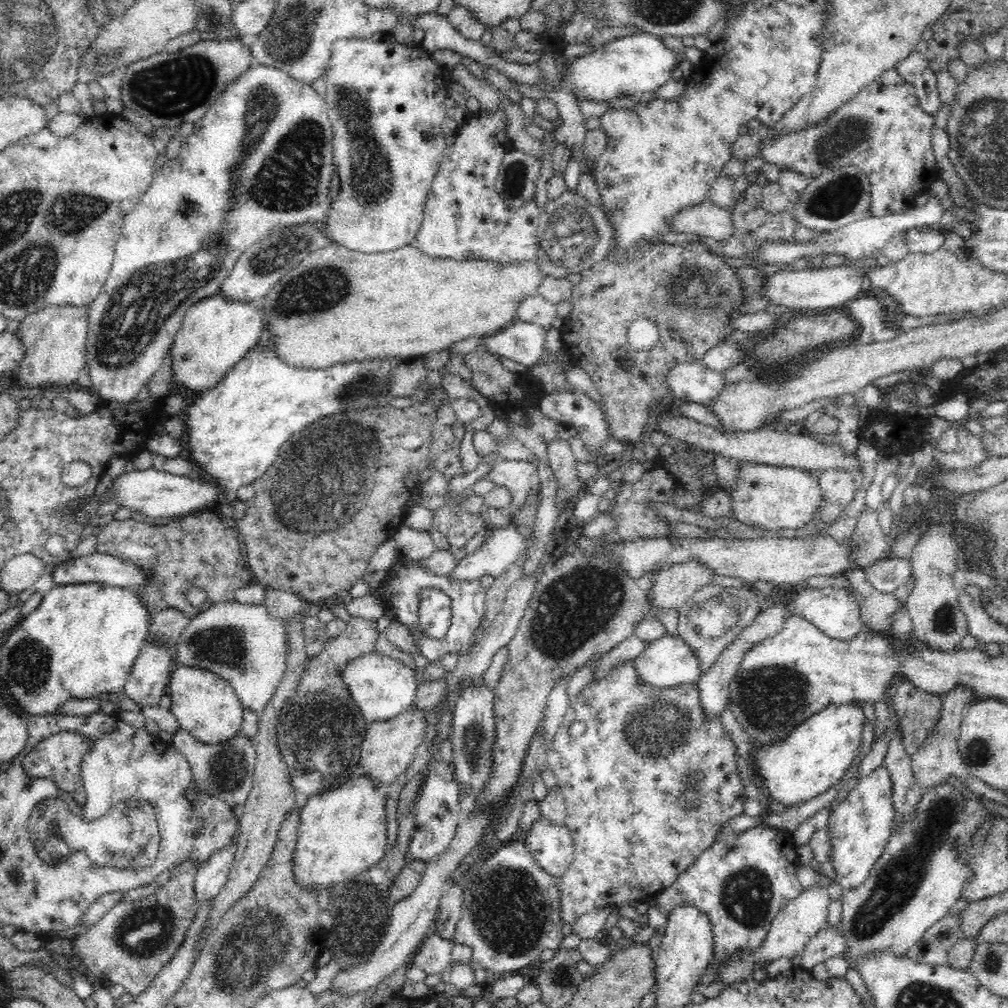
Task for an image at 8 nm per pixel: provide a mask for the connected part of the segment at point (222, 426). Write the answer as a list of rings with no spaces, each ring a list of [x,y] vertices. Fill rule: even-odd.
[[[273,336],[269,338],[268,344],[265,346],[259,345],[254,346],[236,366],[233,366],[232,369],[228,370],[224,374],[224,378],[210,390],[202,392],[197,400],[188,408],[188,418],[186,418],[186,428],[187,433],[183,438],[183,442],[186,444],[186,456],[196,463],[202,472],[206,472],[211,480],[214,480],[214,483],[220,487],[222,490],[222,499],[221,501],[226,503],[236,502],[237,492],[242,486],[253,485],[255,480],[258,480],[260,476],[266,473],[266,470],[274,464],[282,446],[294,435],[302,430],[305,430],[310,424],[318,422],[322,418],[331,417],[333,414],[350,412],[353,410],[364,410],[370,407],[380,407],[388,405],[388,402],[392,401],[392,398],[389,394],[389,384],[391,380],[391,370],[400,364],[400,358],[370,358],[370,360],[354,360],[352,362],[343,362],[339,363],[337,366],[322,368],[318,370],[312,369],[300,369],[297,366],[290,366],[288,363],[282,362],[278,355],[275,353],[275,338]]]

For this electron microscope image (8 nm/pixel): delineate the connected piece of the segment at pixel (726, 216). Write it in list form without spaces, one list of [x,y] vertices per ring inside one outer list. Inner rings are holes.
[[[704,200],[677,212],[671,230],[722,242],[733,233],[734,226],[729,208],[720,208],[710,200]]]

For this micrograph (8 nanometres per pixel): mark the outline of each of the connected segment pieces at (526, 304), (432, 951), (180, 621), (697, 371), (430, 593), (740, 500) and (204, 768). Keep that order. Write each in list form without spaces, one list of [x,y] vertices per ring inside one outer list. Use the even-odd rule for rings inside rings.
[[[536,293],[522,299],[515,312],[515,321],[529,322],[552,329],[552,322],[556,320],[556,305]]]
[[[437,932],[424,938],[422,947],[414,954],[414,967],[421,969],[427,975],[439,975],[451,963],[452,941],[441,938]]]
[[[177,608],[160,610],[160,612],[151,615],[147,638],[161,642],[161,644],[165,642],[165,644],[170,644],[170,647],[173,647],[190,621],[191,618]]]
[[[703,361],[675,364],[667,374],[667,385],[676,400],[698,402],[698,404],[703,404],[707,408],[710,403],[715,403],[726,386],[723,375],[707,367]]]
[[[422,588],[418,622],[425,638],[443,639],[451,625],[451,600],[443,590]]]
[[[745,461],[736,464],[741,464],[738,485],[732,491],[726,491],[732,498],[736,519],[752,528],[757,527],[765,535],[769,530],[802,528],[814,520],[814,514],[825,502],[818,477],[808,471]]]
[[[178,728],[171,736],[171,742],[188,761],[193,778],[193,785],[185,794],[196,804],[196,796],[215,796],[221,798],[228,806],[245,804],[253,788],[253,774],[256,762],[256,745],[246,735],[238,734],[229,741],[206,744],[189,732]]]

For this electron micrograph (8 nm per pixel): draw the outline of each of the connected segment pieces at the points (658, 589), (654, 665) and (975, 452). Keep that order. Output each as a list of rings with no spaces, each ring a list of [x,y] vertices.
[[[698,560],[674,564],[660,570],[652,582],[648,596],[652,608],[646,616],[654,616],[653,611],[657,608],[678,610],[697,590],[710,583],[714,575],[713,570]]]
[[[666,634],[652,641],[634,658],[638,679],[658,688],[697,683],[700,661],[680,635]]]
[[[966,420],[956,424],[958,428],[958,448],[950,454],[937,453],[934,467],[943,470],[970,470],[980,466],[990,458],[981,438],[972,434]]]

